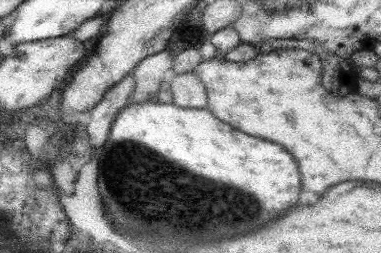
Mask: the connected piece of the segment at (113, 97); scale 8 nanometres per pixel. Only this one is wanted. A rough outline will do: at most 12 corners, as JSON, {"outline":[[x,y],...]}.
{"outline":[[133,74],[90,110],[90,145],[101,150],[117,113],[130,102]]}

